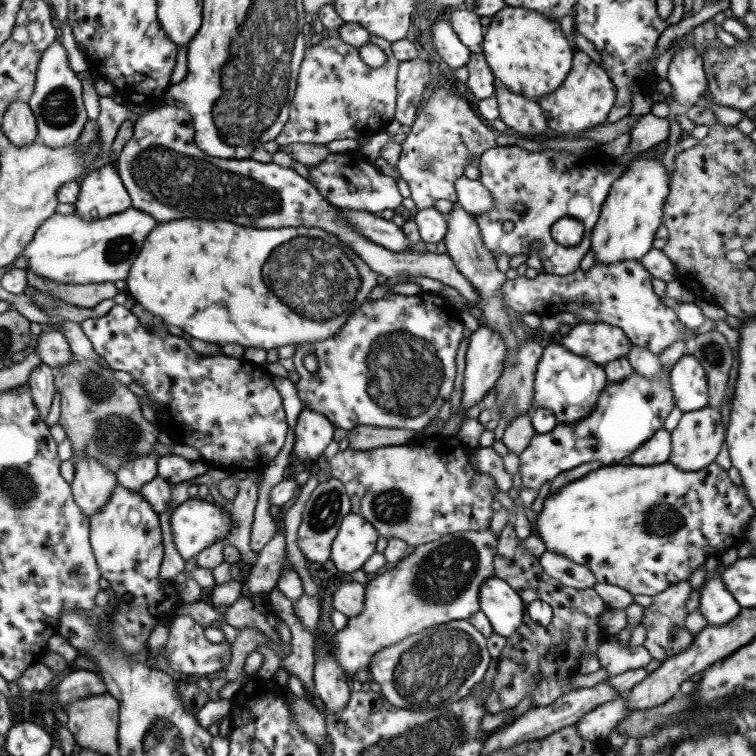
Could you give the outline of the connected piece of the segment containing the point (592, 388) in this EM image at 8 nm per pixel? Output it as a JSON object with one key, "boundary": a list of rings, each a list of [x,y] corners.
{"boundary":[[[557,343],[549,344],[543,348],[533,372],[532,412],[538,408],[548,409],[555,416],[556,424],[574,424],[591,413],[607,381],[601,365],[573,354]]]}

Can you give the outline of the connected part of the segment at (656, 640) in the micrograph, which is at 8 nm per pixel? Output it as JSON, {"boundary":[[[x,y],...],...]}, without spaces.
{"boundary":[[[689,578],[681,580],[654,594],[651,603],[643,607],[641,622],[645,628],[645,639],[642,646],[647,650],[651,659],[662,663],[666,658],[671,658],[674,654],[683,652],[687,646],[691,646],[693,635],[685,629],[685,616],[687,616],[685,600],[691,590]]]}

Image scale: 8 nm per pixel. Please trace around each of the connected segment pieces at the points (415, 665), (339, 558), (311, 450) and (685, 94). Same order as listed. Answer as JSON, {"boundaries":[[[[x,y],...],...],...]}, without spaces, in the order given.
{"boundaries":[[[[467,620],[433,625],[420,633],[412,634],[393,645],[377,650],[375,656],[371,657],[369,661],[368,676],[371,681],[379,684],[380,693],[393,706],[415,712],[447,707],[465,697],[471,690],[471,686],[482,681],[490,661],[485,639]]],[[[347,512],[330,547],[329,559],[339,572],[361,569],[373,552],[378,533],[359,514]]],[[[302,408],[294,429],[290,454],[299,465],[312,465],[333,439],[334,427],[317,412]]],[[[685,43],[684,45],[678,46],[686,47],[677,49],[674,52],[674,56],[671,58],[671,62],[667,68],[665,79],[669,82],[670,88],[673,89],[675,102],[677,102],[677,104],[681,104],[681,106],[695,106],[695,104],[705,96],[705,88],[708,88],[702,67],[702,59],[694,50],[692,43]]]]}

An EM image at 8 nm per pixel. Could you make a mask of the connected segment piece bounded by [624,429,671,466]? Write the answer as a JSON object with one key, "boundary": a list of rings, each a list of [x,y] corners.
{"boundary":[[[657,430],[643,445],[624,461],[627,465],[657,465],[665,463],[671,452],[670,432]]]}

